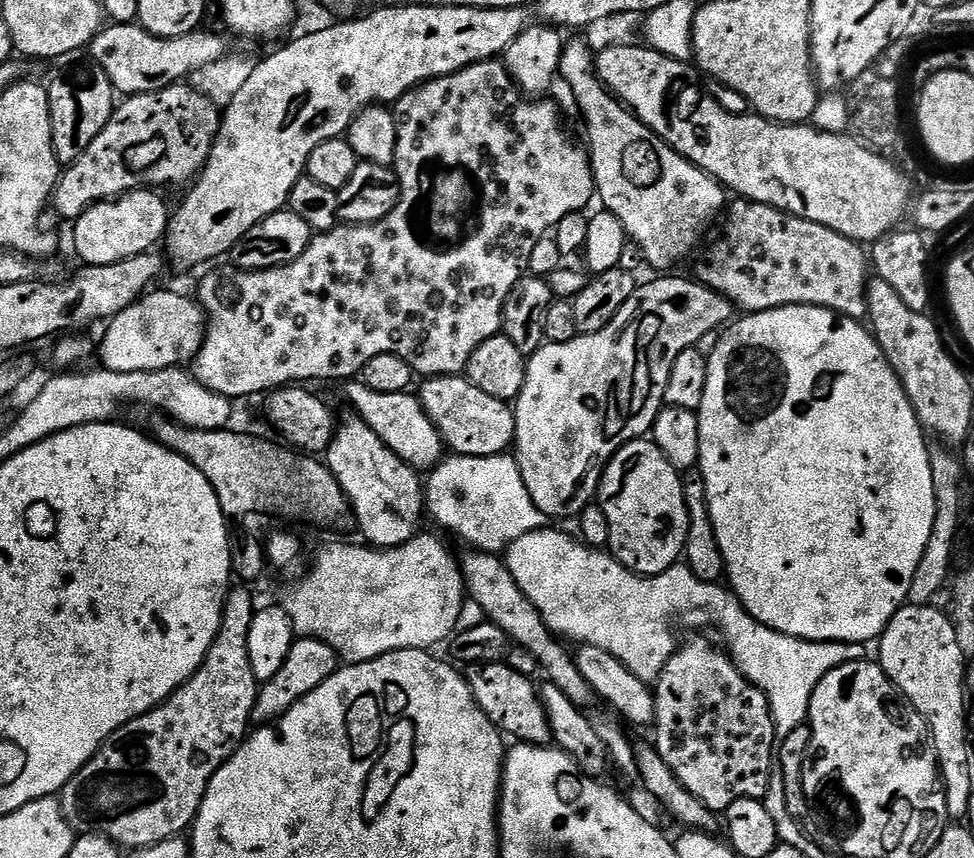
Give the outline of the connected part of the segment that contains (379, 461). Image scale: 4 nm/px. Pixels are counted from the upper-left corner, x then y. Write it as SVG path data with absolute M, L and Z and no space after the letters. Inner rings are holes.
M349 415L349 420L337 427L334 438L330 442L326 453L326 463L328 469L338 478L342 490L346 494L350 505L351 515L354 517L354 524L360 527L360 532L365 536L367 543L377 550L385 548L397 548L402 546L406 541L411 540L413 536L421 531L420 519L426 513L426 484L422 479L421 473L417 469L411 468L366 422L359 416Z

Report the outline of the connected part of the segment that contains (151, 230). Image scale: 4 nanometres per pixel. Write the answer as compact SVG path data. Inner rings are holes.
M137 190L125 192L115 200L104 200L101 204L90 206L74 222L76 228L72 232L72 240L76 243L76 252L88 266L110 266L114 262L122 262L126 258L134 258L143 252L151 252L157 247L156 243L165 239L170 219L170 208L164 205L159 191Z

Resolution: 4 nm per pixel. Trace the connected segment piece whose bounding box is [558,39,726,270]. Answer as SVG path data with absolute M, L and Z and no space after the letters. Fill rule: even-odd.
M569 39L564 46L560 59L561 81L568 83L576 104L580 107L580 116L584 119L584 128L588 131L586 151L592 162L592 176L596 179L596 196L603 207L619 218L628 233L631 243L637 245L643 259L648 260L660 270L672 270L679 260L684 260L692 252L692 247L704 236L708 223L719 217L726 208L726 189L713 176L691 164L680 156L656 132L651 132L638 117L621 101L617 100L596 74L594 48L584 40Z

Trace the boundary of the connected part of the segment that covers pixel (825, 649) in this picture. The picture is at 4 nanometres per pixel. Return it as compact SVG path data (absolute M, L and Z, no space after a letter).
M551 526L522 534L522 538L518 538L506 549L506 563L510 574L514 574L522 594L526 594L526 598L530 598L530 602L534 602L536 609L544 615L546 626L551 632L561 638L569 636L576 640L577 645L598 646L614 654L614 658L618 658L618 662L622 662L622 666L630 669L639 680L655 682L660 679L666 662L670 662L678 647L676 632L672 629L676 620L692 620L699 612L708 612L708 620L720 631L719 639L732 657L734 666L750 683L758 686L762 694L766 694L768 705L772 707L774 730L777 737L782 738L790 734L790 730L805 727L814 690L818 682L822 682L822 678L830 674L830 670L865 659L866 648L863 644L803 640L775 632L770 626L754 619L742 606L735 592L720 582L702 582L683 563L678 562L673 568L657 576L640 576L620 565L615 556L607 551L590 548L583 540L572 536Z

